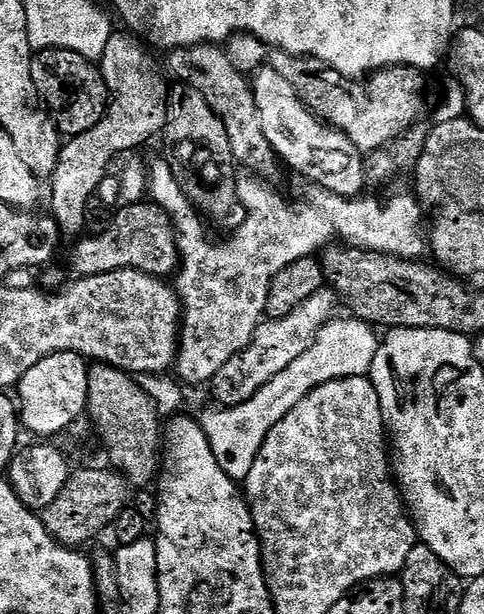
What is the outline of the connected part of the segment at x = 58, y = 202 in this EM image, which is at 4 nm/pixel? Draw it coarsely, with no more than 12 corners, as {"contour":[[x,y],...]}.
{"contour":[[115,30],[98,62],[105,117],[62,146],[51,216],[79,236],[112,159],[167,121],[145,42]]}

